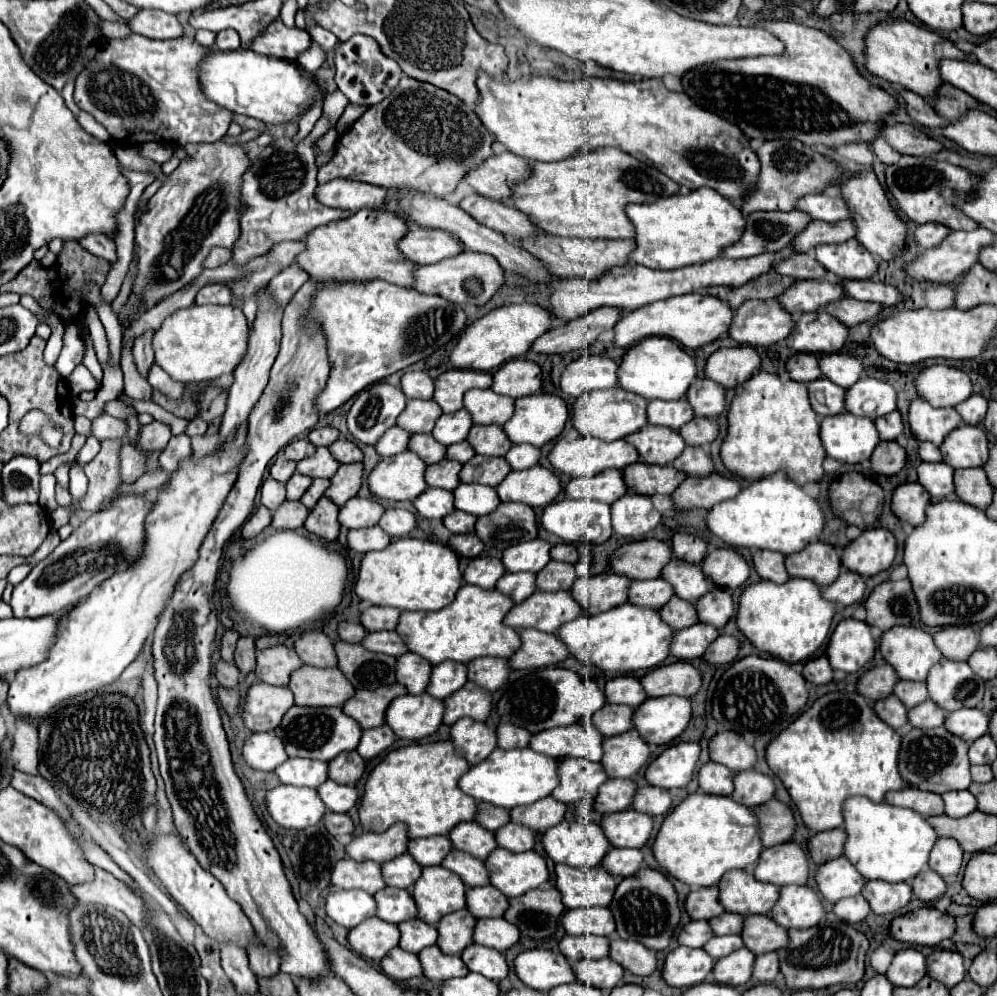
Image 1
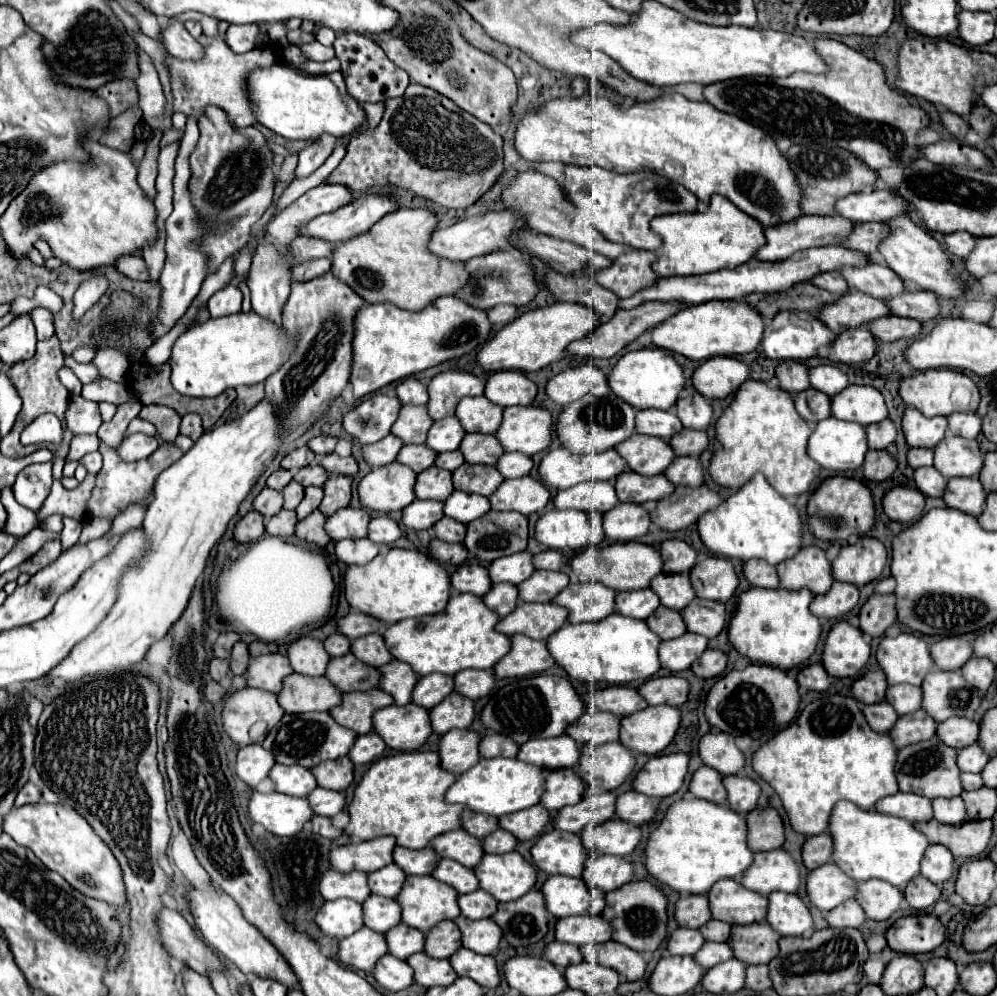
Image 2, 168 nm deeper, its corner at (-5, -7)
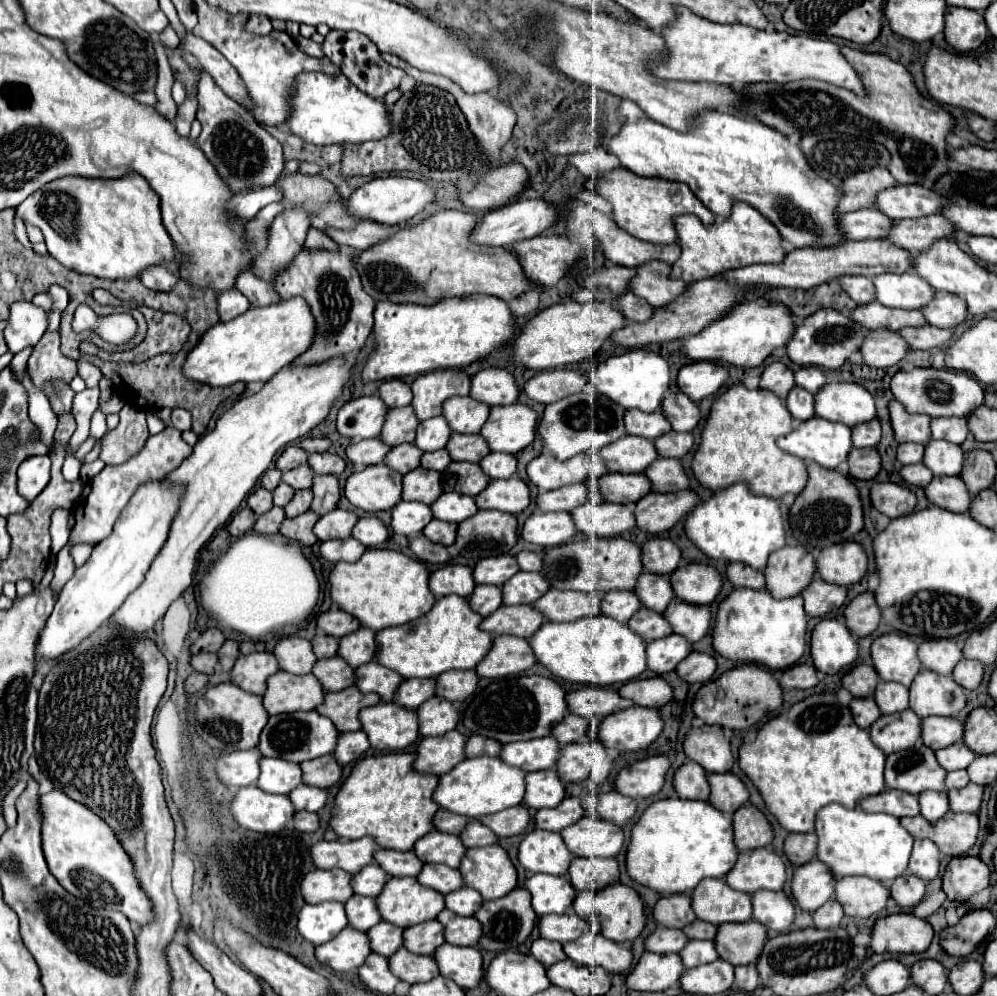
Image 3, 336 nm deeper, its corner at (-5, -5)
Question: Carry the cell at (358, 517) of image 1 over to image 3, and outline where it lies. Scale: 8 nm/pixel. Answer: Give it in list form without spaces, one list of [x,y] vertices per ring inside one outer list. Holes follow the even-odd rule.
[[[331,510],[325,516],[321,516],[313,528],[315,536],[319,540],[333,540],[333,538],[349,538],[351,530],[357,522],[357,516],[349,510]]]

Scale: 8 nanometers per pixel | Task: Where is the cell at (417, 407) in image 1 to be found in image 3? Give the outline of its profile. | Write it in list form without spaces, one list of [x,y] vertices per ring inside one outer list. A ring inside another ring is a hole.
[[[411,406],[387,410],[385,422],[383,422],[383,430],[379,434],[379,440],[385,442],[387,446],[413,442],[417,424],[419,424],[419,420],[415,418],[415,412],[411,410]]]

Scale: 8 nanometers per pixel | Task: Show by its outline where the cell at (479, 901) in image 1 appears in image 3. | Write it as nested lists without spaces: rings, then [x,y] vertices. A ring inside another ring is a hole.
[[[459,888],[455,892],[445,894],[445,908],[459,914],[459,916],[473,916],[475,908],[479,908],[483,898],[479,898],[477,890],[471,888]]]

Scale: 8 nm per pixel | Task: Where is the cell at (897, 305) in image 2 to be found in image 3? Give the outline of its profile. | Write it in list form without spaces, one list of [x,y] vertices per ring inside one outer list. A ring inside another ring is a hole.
[[[941,292],[921,310],[929,324],[939,328],[955,328],[967,320],[967,302],[955,294]]]

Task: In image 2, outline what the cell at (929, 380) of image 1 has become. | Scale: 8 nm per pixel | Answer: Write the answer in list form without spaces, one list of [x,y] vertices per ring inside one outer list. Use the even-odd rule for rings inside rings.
[[[925,370],[911,378],[905,378],[899,386],[899,394],[907,406],[921,410],[925,416],[949,416],[953,412],[975,412],[979,406],[979,388],[975,382],[955,370]]]

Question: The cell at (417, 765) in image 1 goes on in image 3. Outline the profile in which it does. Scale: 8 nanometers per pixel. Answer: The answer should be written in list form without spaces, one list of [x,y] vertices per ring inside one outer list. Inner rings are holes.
[[[391,752],[361,758],[333,800],[329,820],[333,832],[345,840],[371,836],[379,848],[403,852],[411,850],[417,838],[429,834],[433,830],[431,814],[435,814],[439,808],[431,798],[433,788],[437,786],[437,776],[415,774],[411,770],[413,760],[415,754],[411,752]]]

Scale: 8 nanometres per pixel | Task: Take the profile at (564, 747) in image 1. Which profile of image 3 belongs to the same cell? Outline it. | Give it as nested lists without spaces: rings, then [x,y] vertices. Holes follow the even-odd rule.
[[[545,736],[527,742],[511,742],[501,748],[499,758],[525,772],[535,772],[555,766],[555,754],[559,754],[559,744],[555,738]]]

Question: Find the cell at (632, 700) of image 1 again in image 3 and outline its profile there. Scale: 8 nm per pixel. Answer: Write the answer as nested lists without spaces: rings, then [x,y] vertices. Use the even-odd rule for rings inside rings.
[[[583,686],[575,692],[569,692],[565,700],[567,700],[567,710],[583,718],[605,718],[607,714],[631,706],[631,702],[621,698],[615,690],[601,686]]]

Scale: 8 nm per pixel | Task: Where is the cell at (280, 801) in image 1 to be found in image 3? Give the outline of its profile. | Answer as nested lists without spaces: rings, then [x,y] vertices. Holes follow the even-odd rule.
[[[245,786],[233,796],[229,812],[247,830],[277,832],[291,822],[295,808],[287,796],[265,794],[257,786]]]

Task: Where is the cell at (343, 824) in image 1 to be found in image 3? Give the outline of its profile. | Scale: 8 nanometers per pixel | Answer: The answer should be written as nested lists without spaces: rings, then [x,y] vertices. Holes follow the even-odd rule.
[[[295,812],[293,824],[299,832],[315,832],[319,828],[319,816],[313,812]]]

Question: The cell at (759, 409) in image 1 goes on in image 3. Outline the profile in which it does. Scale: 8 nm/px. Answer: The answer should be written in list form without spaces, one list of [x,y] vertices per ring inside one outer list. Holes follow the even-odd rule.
[[[743,384],[729,386],[711,406],[711,412],[707,416],[707,424],[701,432],[701,444],[693,456],[691,470],[697,482],[709,490],[721,490],[735,482],[745,482],[751,490],[751,494],[767,496],[779,500],[785,494],[799,494],[807,482],[807,468],[805,462],[797,456],[791,456],[775,444],[775,440],[787,432],[793,430],[793,418],[787,414],[787,408],[783,400],[775,398],[775,394],[767,390],[747,390]]]

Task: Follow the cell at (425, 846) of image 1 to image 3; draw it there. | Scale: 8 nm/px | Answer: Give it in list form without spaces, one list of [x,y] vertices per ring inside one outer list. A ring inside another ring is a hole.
[[[377,850],[375,864],[381,866],[389,876],[415,876],[423,868],[423,862],[415,856],[415,852],[399,852],[399,850]]]

